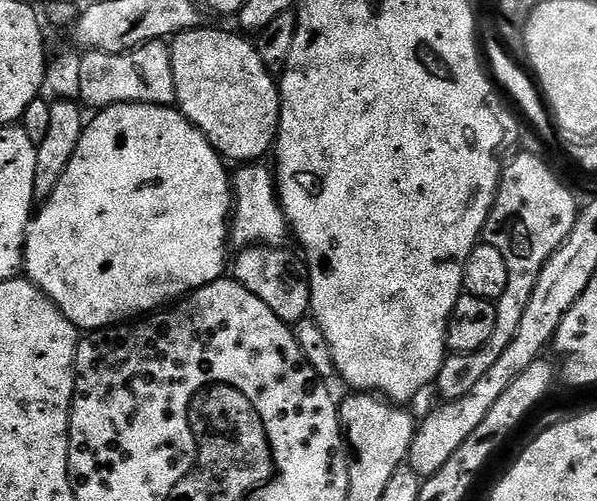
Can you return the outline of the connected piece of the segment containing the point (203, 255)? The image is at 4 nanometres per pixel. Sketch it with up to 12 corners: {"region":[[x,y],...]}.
{"region":[[174,105],[102,107],[23,269],[80,332],[224,277],[233,178]]}

